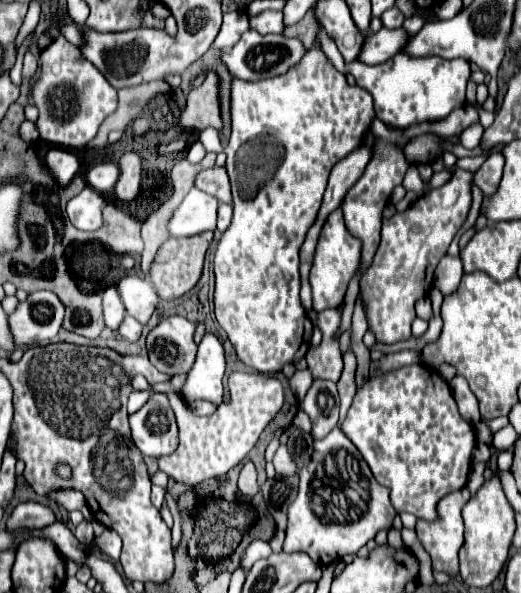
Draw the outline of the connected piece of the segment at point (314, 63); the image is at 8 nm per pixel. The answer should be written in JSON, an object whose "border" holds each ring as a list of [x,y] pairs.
{"border":[[[313,47],[307,51],[299,64],[295,64],[295,68],[289,68],[283,76],[269,78],[269,80],[259,80],[259,82],[233,80],[231,120],[233,120],[231,140],[223,151],[226,154],[225,168],[229,172],[231,188],[233,188],[233,222],[227,228],[227,232],[223,232],[223,236],[217,244],[217,250],[215,250],[215,300],[213,300],[215,302],[215,316],[217,316],[219,326],[225,330],[227,338],[235,346],[235,352],[237,352],[239,360],[245,366],[255,368],[259,372],[279,372],[285,364],[291,364],[291,362],[297,364],[299,358],[303,358],[311,346],[314,325],[307,315],[307,311],[301,306],[299,250],[305,240],[307,230],[315,222],[315,214],[319,210],[319,204],[321,204],[321,198],[323,198],[323,192],[325,192],[325,186],[327,186],[327,178],[329,178],[333,166],[339,160],[343,160],[347,154],[351,154],[353,150],[357,150],[359,146],[365,144],[365,134],[371,130],[371,124],[375,120],[373,98],[367,90],[363,90],[359,86],[349,86],[345,74],[339,72],[333,66],[333,62],[325,56],[320,48]]]}

